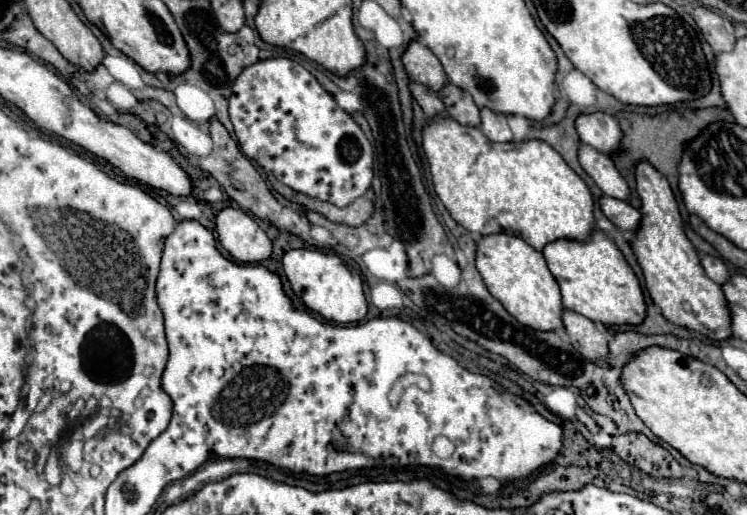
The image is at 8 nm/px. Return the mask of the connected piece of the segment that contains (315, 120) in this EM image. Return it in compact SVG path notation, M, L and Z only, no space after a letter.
M273 57L243 69L231 87L229 117L243 153L295 191L333 203L337 207L345 207L361 197L371 185L373 149L369 139L351 119L351 115L347 115L319 85L319 81L291 59Z

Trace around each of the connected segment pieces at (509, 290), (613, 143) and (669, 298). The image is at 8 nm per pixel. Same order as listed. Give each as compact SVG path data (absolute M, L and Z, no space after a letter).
M509 233L483 235L477 241L475 265L487 285L491 295L501 301L501 305L523 325L537 331L561 329L561 293L559 285L547 269L545 257L527 245L521 237Z
M605 111L579 115L575 119L575 129L579 133L581 143L591 145L593 149L605 155L613 155L621 139L621 129L619 129L617 119Z
M639 161L635 165L635 187L641 197L641 221L633 235L631 249L643 269L647 293L671 323L685 325L687 329L699 331L717 341L725 341L731 335L731 327L723 289L711 281L699 265L699 255L685 237L683 219L667 179L647 165L647 161Z

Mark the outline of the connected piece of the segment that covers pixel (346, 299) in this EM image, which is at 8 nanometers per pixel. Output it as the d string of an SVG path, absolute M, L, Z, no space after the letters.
M293 249L283 255L283 271L293 287L293 291L303 299L303 303L335 323L357 323L367 315L367 299L363 293L363 281L351 271L335 253L321 249Z

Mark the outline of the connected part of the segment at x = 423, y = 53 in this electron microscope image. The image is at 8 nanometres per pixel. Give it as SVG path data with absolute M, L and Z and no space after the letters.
M411 41L407 45L401 61L405 65L405 71L407 71L409 79L427 85L433 91L439 91L447 81L447 75L441 67L439 59L419 41Z

